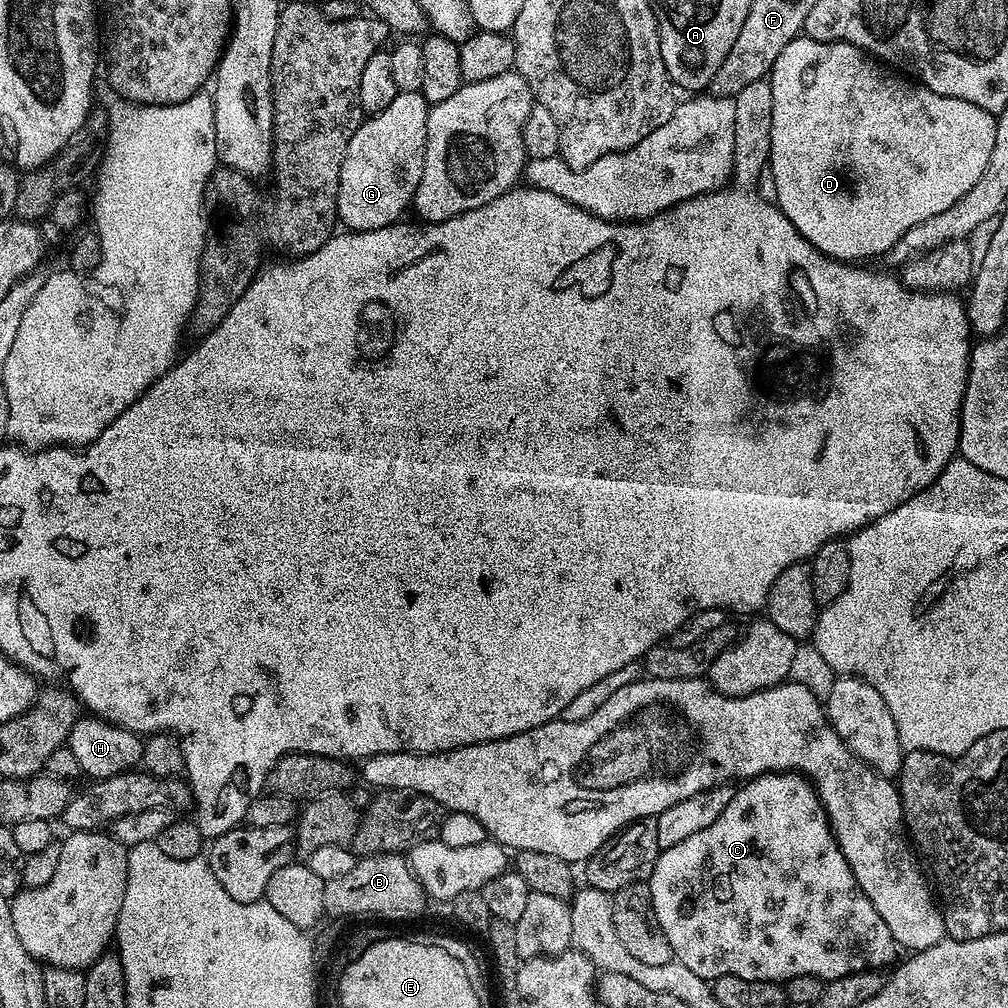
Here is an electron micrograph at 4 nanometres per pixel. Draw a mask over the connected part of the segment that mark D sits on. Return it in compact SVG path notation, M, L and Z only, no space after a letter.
M803 34L790 41L786 46L786 50L782 50L782 54L778 54L778 62L774 62L770 73L770 83L772 93L774 94L774 118L770 122L770 154L768 155L768 168L770 176L772 172L772 188L776 191L774 195L774 203L782 210L782 214L786 214L786 218L790 218L790 222L794 222L794 226L798 230L798 234L802 234L802 238L806 238L806 242L810 242L810 246L817 248L823 256L829 256L835 260L843 260L845 262L868 262L871 256L883 257L892 247L894 242L898 242L898 238L902 238L902 234L906 234L906 230L910 230L914 226L918 226L922 222L926 222L928 218L934 218L950 210L952 206L957 204L964 194L969 193L973 189L974 184L978 182L978 178L982 178L982 174L986 174L986 165L990 162L990 153L994 151L994 134L996 133L996 116L991 112L982 110L982 106L974 106L974 102L962 102L962 98L950 98L946 94L938 94L934 90L930 90L925 84L917 82L915 79L903 80L900 76L895 76L887 67L881 66L869 53L862 48L855 48L853 44L846 44L842 40L834 42L818 42L814 38Z

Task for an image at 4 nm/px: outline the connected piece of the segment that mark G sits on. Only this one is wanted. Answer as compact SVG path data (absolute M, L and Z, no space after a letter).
M397 91L394 102L386 106L386 110L371 113L361 119L358 130L354 130L354 138L350 138L350 146L346 146L346 154L342 158L342 170L338 182L338 198L336 214L339 223L345 229L354 232L382 230L382 226L390 226L401 219L404 211L416 199L418 182L422 182L422 162L426 154L426 122L430 105L423 92Z

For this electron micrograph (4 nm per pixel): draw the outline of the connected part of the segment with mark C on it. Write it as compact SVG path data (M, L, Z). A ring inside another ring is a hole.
M765 772L762 776L753 776L751 780L741 783L733 791L730 802L726 802L726 810L722 810L722 814L718 814L718 818L714 818L714 822L710 822L706 830L698 830L698 834L690 834L686 842L678 842L678 846L670 846L661 851L652 876L646 883L654 902L654 914L658 914L662 934L666 934L666 942L670 942L673 957L679 964L686 966L686 970L694 970L698 978L709 982L723 976L787 982L798 974L814 974L827 982L859 972L887 969L887 964L898 953L894 934L890 934L890 929L886 927L886 922L882 922L878 910L870 906L870 898L862 894L846 862L836 836L832 833L832 827L828 824L828 815L824 812L820 796L812 787L812 781L795 772Z

